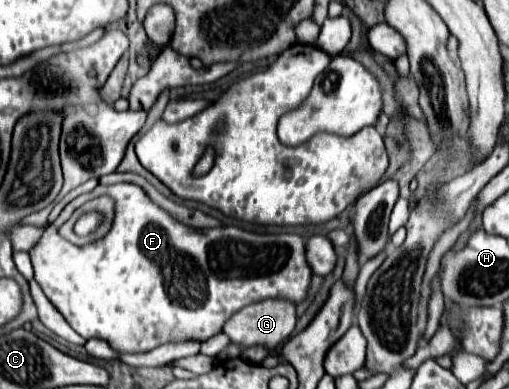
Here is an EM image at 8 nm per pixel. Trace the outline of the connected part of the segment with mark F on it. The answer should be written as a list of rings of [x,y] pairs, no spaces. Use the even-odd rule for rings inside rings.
[[[99,184],[93,192],[69,202],[69,206],[31,248],[29,256],[35,280],[69,326],[85,340],[105,340],[117,352],[149,352],[167,342],[205,342],[207,338],[219,334],[225,320],[243,306],[265,298],[289,298],[293,304],[301,302],[311,280],[311,268],[305,262],[305,242],[301,236],[253,234],[235,226],[195,230],[183,226],[165,210],[159,210],[159,206],[153,204],[135,184]],[[99,196],[109,196],[115,202],[115,218],[107,236],[85,246],[75,246],[63,240],[57,234],[57,228],[65,224],[79,206]]]

